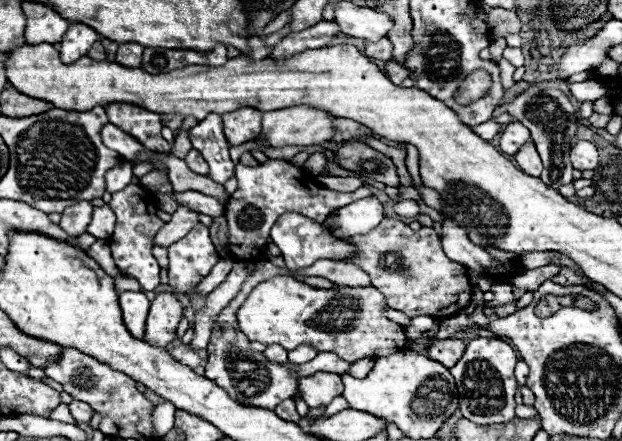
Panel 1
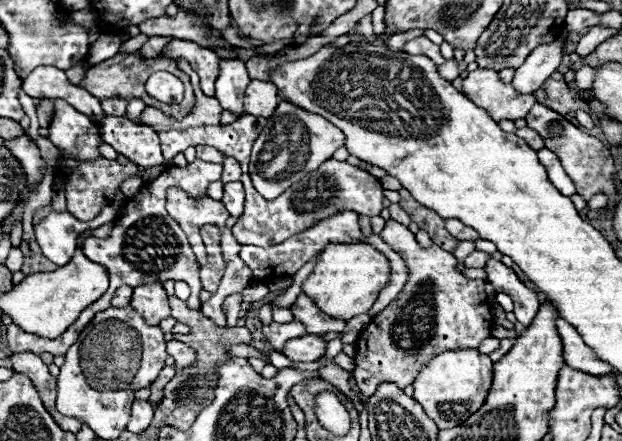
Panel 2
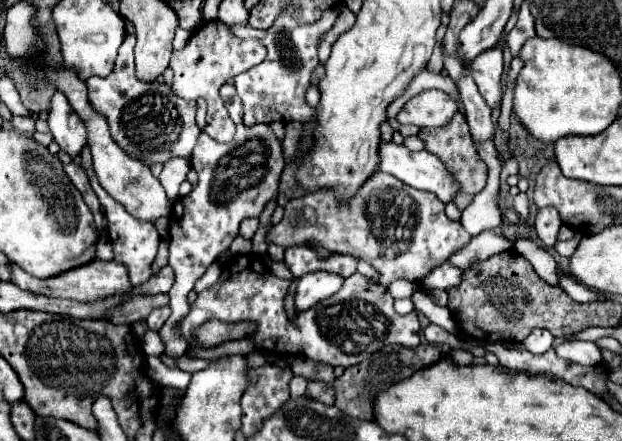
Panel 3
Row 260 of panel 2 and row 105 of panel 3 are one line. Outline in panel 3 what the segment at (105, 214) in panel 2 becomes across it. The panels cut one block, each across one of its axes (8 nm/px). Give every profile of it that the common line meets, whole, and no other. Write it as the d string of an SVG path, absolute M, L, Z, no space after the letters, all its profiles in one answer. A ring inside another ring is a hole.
M56 92L52 98L48 124L54 140L70 158L76 158L82 154L82 148L86 146L86 126L74 114L74 110L70 108L62 92Z

